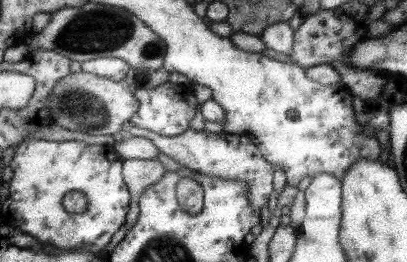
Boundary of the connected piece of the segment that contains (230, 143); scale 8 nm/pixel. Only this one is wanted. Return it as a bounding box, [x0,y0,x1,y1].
[121,121,274,212]

